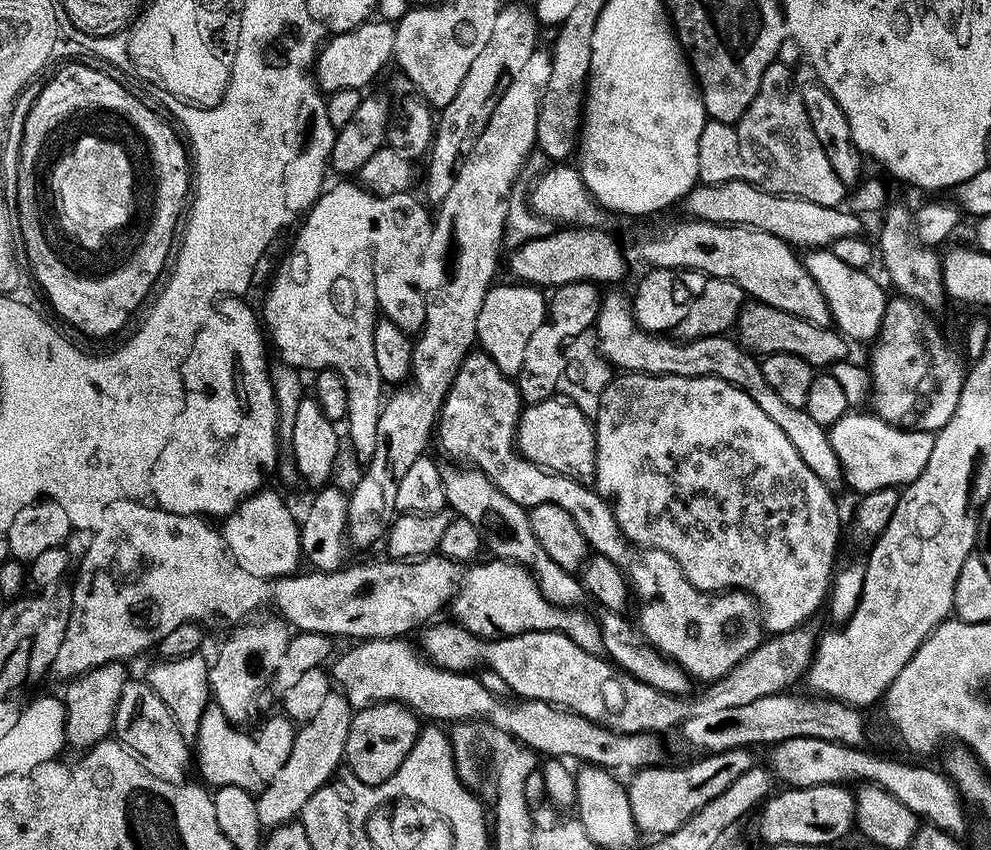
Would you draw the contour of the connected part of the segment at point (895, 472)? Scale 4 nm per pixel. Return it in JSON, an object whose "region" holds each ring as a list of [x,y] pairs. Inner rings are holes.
{"region":[[[864,410],[849,411],[847,416],[827,429],[829,442],[841,464],[843,483],[849,484],[856,494],[883,488],[899,489],[912,484],[914,478],[926,470],[926,462],[930,462],[935,435],[931,432],[916,432],[913,428],[895,428],[880,416],[860,411]]]}

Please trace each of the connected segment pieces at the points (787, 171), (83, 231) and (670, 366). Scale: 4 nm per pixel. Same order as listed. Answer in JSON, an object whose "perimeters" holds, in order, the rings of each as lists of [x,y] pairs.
{"perimeters":[[[[783,62],[766,66],[762,86],[758,86],[754,102],[750,102],[735,129],[742,149],[743,179],[749,184],[757,184],[762,190],[779,196],[818,202],[818,206],[835,208],[845,203],[846,185],[830,167],[826,150],[822,150],[822,142],[818,142],[814,126],[810,126],[806,106],[802,106],[793,69],[788,69]]],[[[88,134],[80,137],[58,160],[50,176],[60,228],[84,248],[100,248],[111,232],[124,228],[136,200],[134,168],[116,142]]],[[[608,290],[600,301],[594,333],[601,355],[613,369],[625,372],[645,372],[651,376],[682,376],[682,346],[684,341],[668,334],[653,334],[640,327],[632,312],[632,301],[627,295]]]]}

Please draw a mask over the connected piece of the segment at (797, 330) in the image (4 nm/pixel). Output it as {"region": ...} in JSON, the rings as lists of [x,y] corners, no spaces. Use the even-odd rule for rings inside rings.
{"region":[[[759,302],[745,303],[736,319],[734,332],[739,343],[753,354],[759,354],[761,357],[779,352],[794,354],[814,370],[831,369],[833,364],[839,360],[847,360],[850,356],[849,341],[835,327],[814,326],[814,322],[803,320],[794,314],[786,314],[774,306],[766,306]]]}

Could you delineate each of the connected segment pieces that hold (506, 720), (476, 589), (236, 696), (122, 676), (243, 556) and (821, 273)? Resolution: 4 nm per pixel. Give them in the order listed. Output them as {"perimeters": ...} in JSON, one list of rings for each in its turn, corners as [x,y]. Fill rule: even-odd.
{"perimeters":[[[[404,638],[361,640],[353,643],[349,652],[335,657],[336,665],[330,668],[331,679],[339,686],[353,709],[395,702],[405,704],[421,717],[429,716],[432,722],[486,720],[509,737],[517,736],[515,739],[521,745],[531,748],[541,757],[573,756],[576,760],[584,760],[580,762],[585,765],[609,770],[639,770],[657,761],[655,758],[660,752],[660,744],[653,733],[615,732],[582,718],[577,712],[547,704],[545,700],[521,699],[516,702],[520,704],[507,704],[510,703],[507,699],[490,694],[490,690],[486,690],[475,675],[437,668],[415,647],[412,649],[408,642]]],[[[492,558],[489,561],[474,567],[469,574],[467,572],[451,601],[450,612],[453,612],[453,619],[461,627],[481,639],[500,639],[526,632],[562,632],[587,653],[599,655],[603,651],[600,625],[593,617],[591,619],[586,613],[578,611],[578,608],[565,608],[550,603],[537,585],[536,577],[525,566],[499,558]]],[[[253,619],[233,627],[228,641],[220,648],[216,661],[211,661],[208,670],[208,690],[211,699],[222,706],[222,714],[226,714],[228,723],[233,726],[244,726],[244,723],[256,712],[256,695],[263,688],[269,687],[276,675],[278,662],[282,662],[282,654],[286,654],[286,646],[290,639],[290,629],[283,620]]],[[[121,661],[104,664],[84,673],[83,676],[73,677],[66,685],[64,701],[64,736],[65,743],[71,748],[84,752],[93,745],[103,743],[106,736],[110,736],[113,726],[114,710],[117,708],[118,698],[121,697],[122,686],[128,679],[127,668]]],[[[268,491],[246,497],[229,516],[223,517],[222,535],[242,570],[254,574],[254,578],[275,580],[278,576],[291,576],[301,567],[301,525],[292,517],[287,502],[278,493]]],[[[811,249],[803,255],[807,272],[818,283],[830,306],[835,327],[851,341],[873,341],[879,335],[880,321],[885,316],[888,294],[865,269],[848,264],[832,253],[831,249]]]]}

